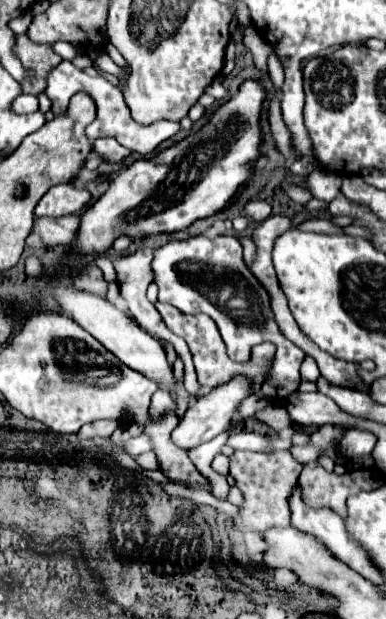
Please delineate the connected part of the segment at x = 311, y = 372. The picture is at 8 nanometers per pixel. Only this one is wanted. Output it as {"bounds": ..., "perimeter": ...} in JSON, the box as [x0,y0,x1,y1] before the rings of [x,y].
{"bounds":[300,356,320,382],"perimeter":[[[306,356],[306,358],[304,358],[300,374],[302,374],[302,378],[306,378],[306,380],[312,380],[312,382],[316,382],[316,380],[318,380],[320,370],[318,370],[318,366],[316,366],[314,358],[310,358],[310,356]]]}

